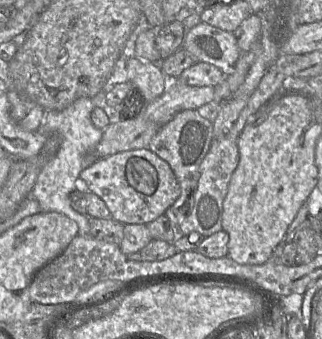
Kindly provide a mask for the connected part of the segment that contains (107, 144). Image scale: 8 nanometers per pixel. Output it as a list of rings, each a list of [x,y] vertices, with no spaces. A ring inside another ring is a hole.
[[[113,116],[111,123],[103,130],[101,141],[94,148],[93,156],[96,156],[96,160],[98,160],[124,151],[148,148],[151,140],[161,127],[142,117],[116,119]]]

